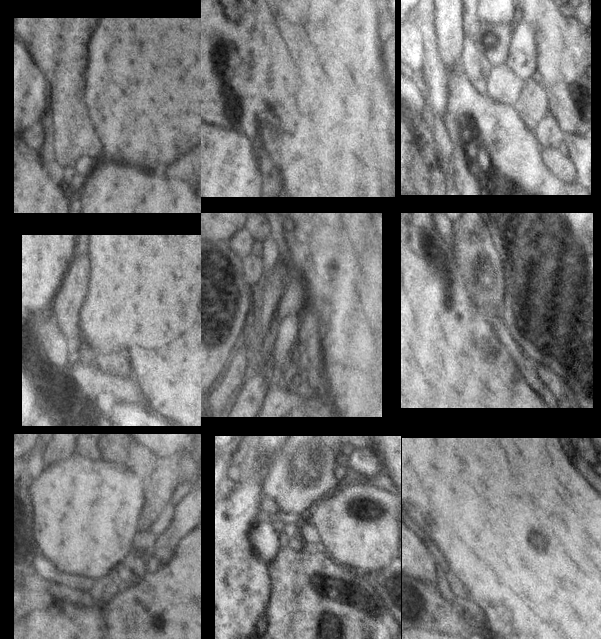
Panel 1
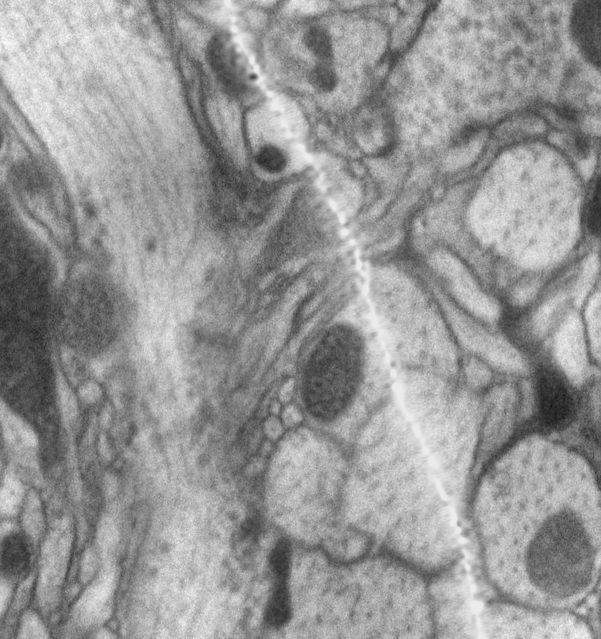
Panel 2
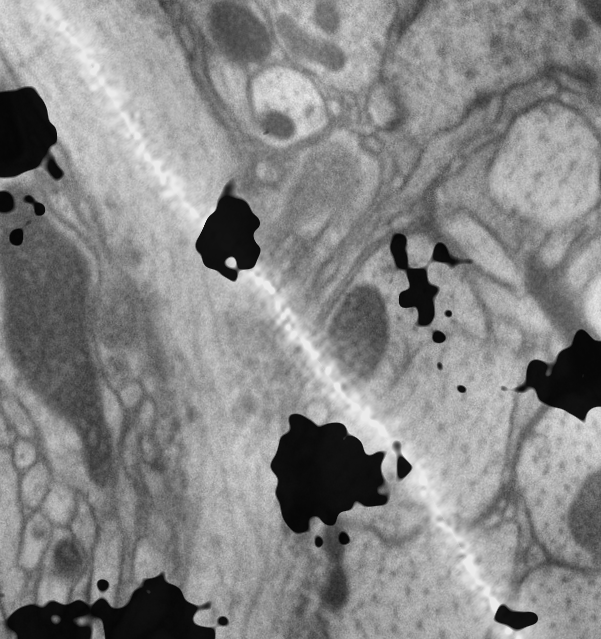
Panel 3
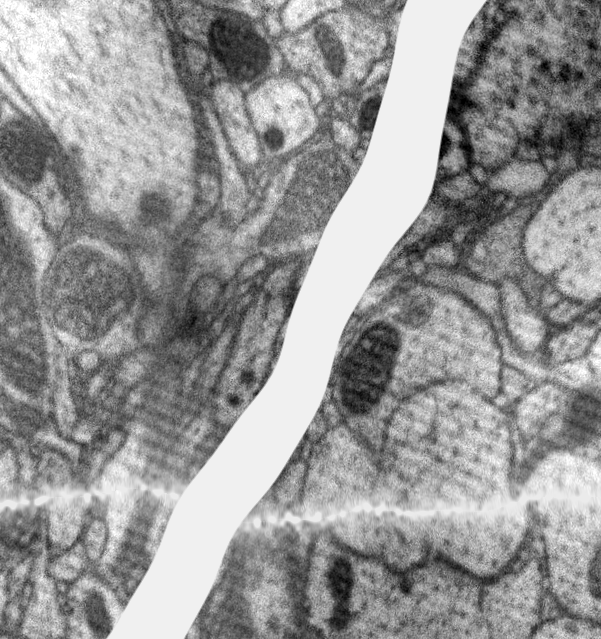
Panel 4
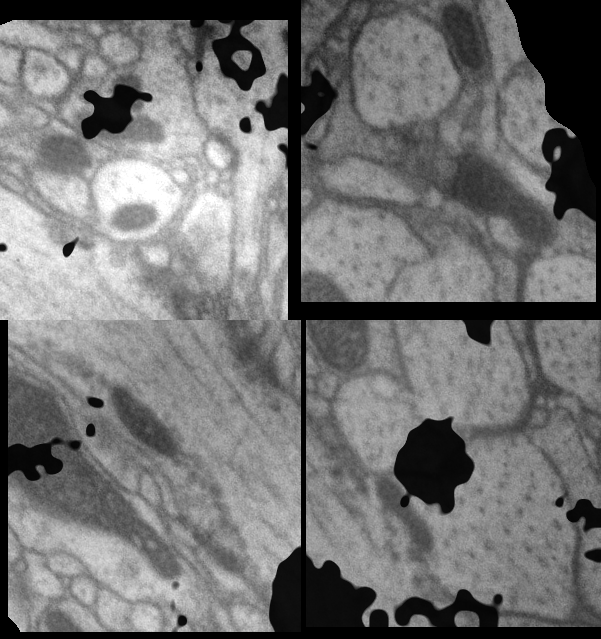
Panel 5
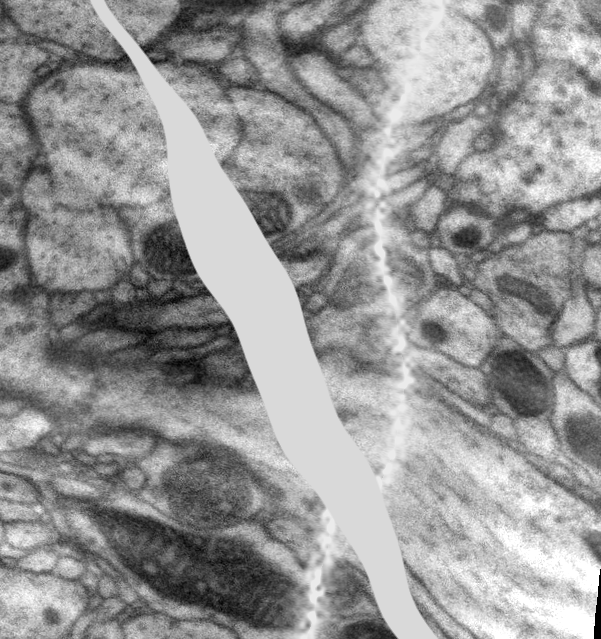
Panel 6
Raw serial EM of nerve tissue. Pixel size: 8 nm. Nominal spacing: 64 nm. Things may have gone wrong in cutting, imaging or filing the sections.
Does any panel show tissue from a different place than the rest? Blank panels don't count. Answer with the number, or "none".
none

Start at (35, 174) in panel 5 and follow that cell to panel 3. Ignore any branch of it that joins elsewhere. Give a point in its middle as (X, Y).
(230, 82)

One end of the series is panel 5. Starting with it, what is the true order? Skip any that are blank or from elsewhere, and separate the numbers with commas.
5, 1, 3, 2, 6, 4

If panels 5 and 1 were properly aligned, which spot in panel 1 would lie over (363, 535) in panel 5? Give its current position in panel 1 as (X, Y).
(272, 82)

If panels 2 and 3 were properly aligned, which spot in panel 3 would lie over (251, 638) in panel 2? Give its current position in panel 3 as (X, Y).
(309, 624)

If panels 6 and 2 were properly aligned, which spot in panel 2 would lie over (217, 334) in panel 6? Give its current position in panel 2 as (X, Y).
(249, 325)

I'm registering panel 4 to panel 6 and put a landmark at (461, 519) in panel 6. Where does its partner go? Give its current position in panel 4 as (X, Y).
(91, 69)

